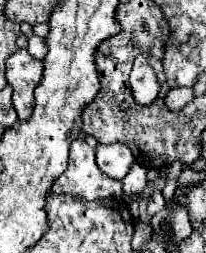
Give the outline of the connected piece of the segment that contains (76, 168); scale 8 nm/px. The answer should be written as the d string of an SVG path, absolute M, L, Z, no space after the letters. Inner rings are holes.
M77 138L71 142L69 166L53 182L51 194L71 194L85 200L99 200L109 196L121 198L121 182L101 174L99 166L95 164L95 148Z

